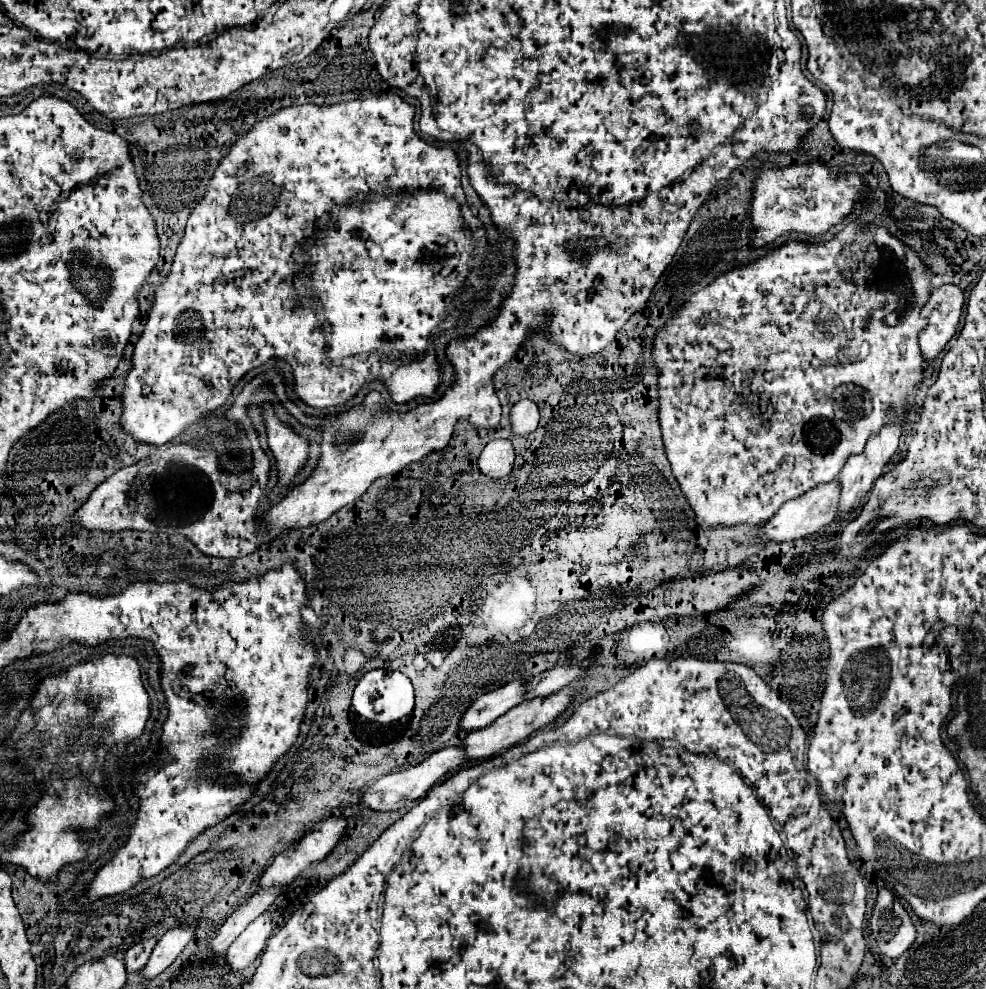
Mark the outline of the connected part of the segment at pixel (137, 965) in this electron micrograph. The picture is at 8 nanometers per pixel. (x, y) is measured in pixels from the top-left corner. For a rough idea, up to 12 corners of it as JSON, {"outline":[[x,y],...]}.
{"outline":[[156,938],[140,940],[124,954],[126,972],[142,970]]}

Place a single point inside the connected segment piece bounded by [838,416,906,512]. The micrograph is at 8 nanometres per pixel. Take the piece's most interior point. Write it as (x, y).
(860, 472)

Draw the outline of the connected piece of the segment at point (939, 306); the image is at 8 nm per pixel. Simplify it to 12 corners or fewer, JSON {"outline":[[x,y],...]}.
{"outline":[[932,290],[918,344],[928,366],[956,334],[964,292]]}

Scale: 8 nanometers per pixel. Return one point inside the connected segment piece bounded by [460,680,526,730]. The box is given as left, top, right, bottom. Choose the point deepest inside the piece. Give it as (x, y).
(487, 708)

